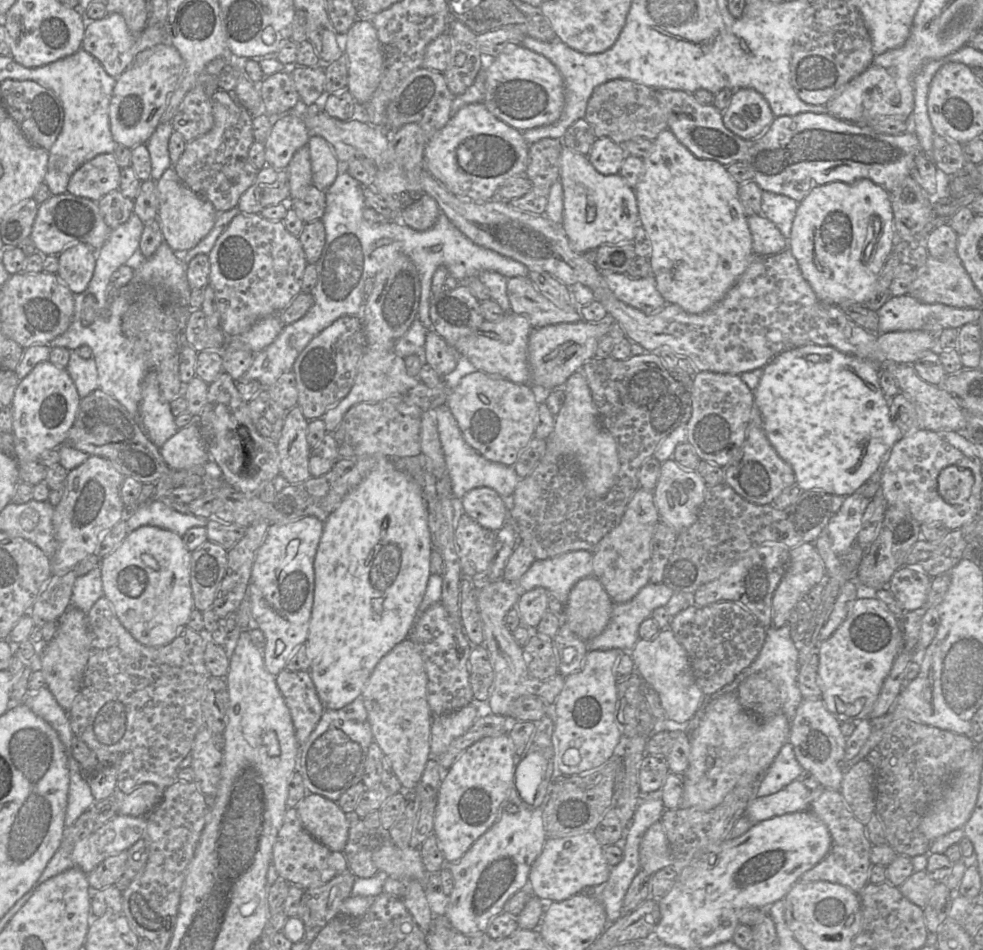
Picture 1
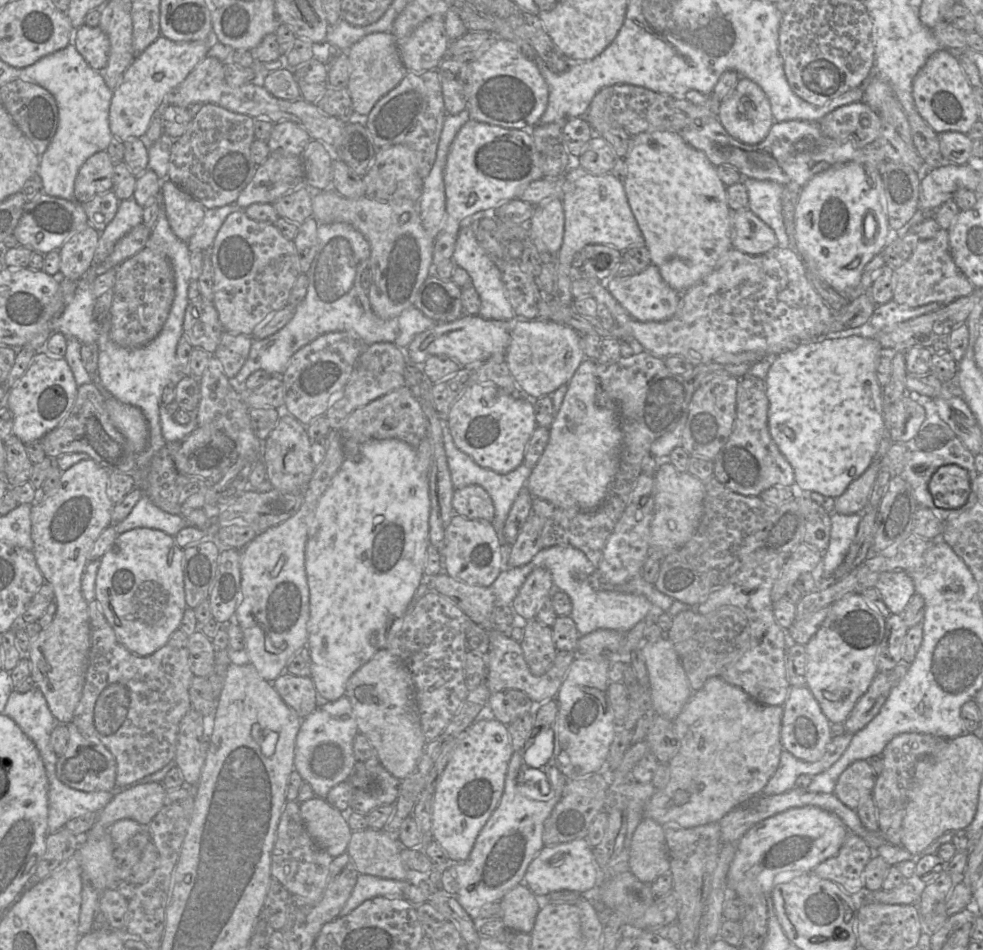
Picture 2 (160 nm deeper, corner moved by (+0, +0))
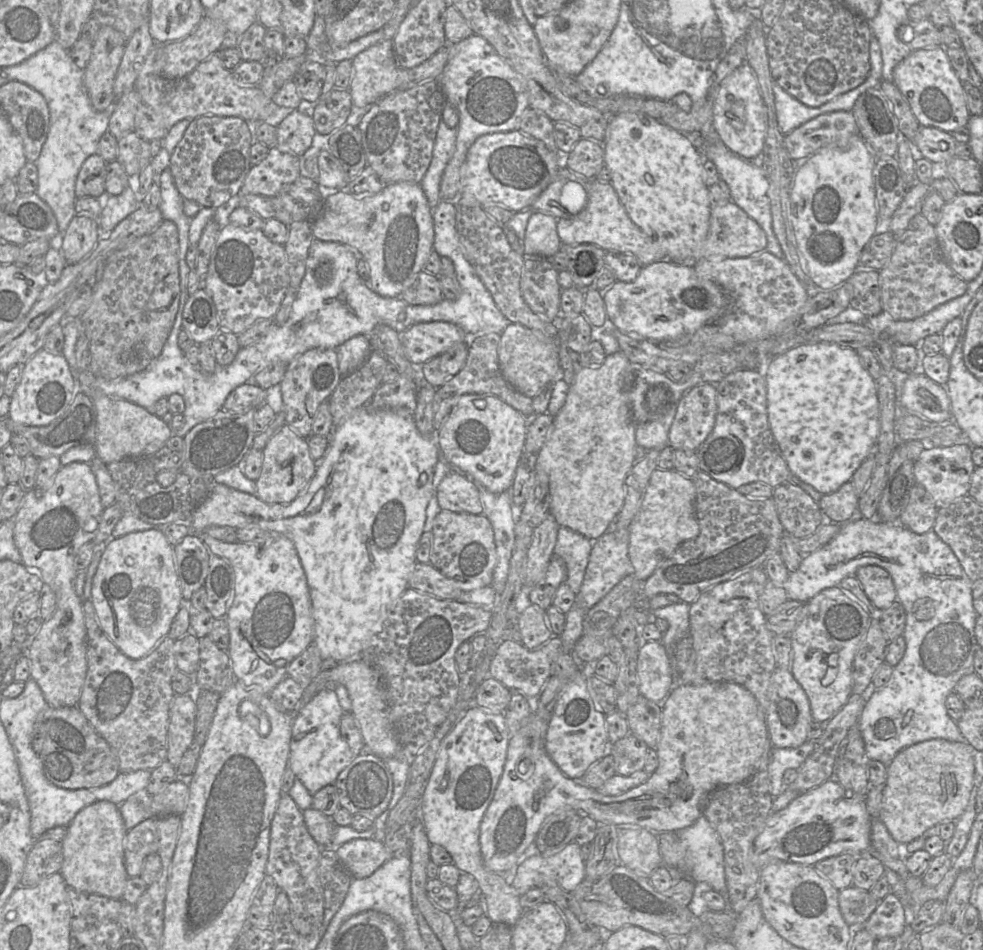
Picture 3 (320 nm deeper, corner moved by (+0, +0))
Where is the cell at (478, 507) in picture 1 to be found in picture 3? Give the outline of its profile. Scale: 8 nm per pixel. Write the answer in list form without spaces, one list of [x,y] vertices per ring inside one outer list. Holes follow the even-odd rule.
[[[448,471],[435,488],[441,510],[482,515],[480,493],[473,480],[459,471]]]

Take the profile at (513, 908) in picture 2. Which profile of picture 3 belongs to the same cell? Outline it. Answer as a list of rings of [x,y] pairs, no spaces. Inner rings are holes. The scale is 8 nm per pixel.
[[[476,705],[470,706],[440,744],[422,796],[420,821],[423,823],[429,842],[445,848],[458,870],[470,874],[477,881],[480,889],[478,895],[484,898],[485,914],[492,923],[504,923],[512,927],[524,912],[520,905],[520,896],[512,887],[510,878],[505,878],[505,874],[497,874],[486,868],[479,842],[480,823],[503,773],[509,741],[510,733],[503,713],[493,714]]]

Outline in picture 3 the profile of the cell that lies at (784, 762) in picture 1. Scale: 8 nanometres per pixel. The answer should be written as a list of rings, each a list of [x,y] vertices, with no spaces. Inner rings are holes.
[[[806,741],[797,748],[773,747],[768,765],[769,788],[771,795],[776,798],[785,786],[783,774],[787,769],[797,770],[814,749],[814,741]]]

